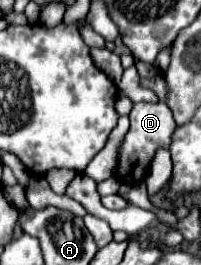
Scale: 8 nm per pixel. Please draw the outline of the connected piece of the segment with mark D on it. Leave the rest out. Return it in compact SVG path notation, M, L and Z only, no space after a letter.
M138 102L138 104L134 104L134 108L130 112L130 130L124 138L122 148L120 148L120 160L122 162L116 170L116 178L124 184L134 184L134 182L142 180L146 170L148 170L148 164L154 158L154 152L160 146L164 146L164 148L170 146L170 136L172 136L174 128L176 128L176 124L174 124L172 112L164 102Z

